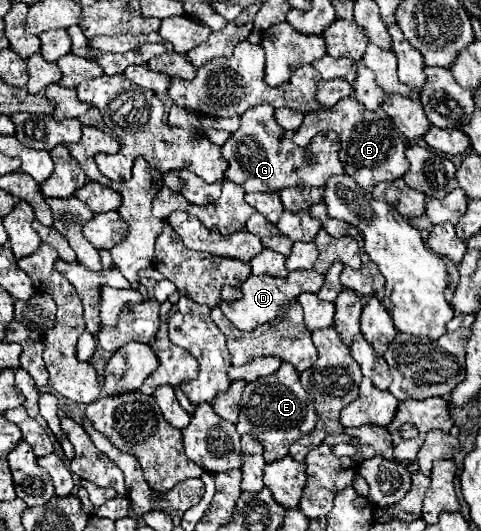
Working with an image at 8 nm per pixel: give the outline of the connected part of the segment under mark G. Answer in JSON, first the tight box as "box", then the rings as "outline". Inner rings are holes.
{"box":[222,104,344,192],"outline":[[[260,104],[260,106],[252,108],[252,110],[248,110],[248,112],[244,112],[240,128],[222,146],[222,156],[228,160],[226,178],[236,182],[238,186],[242,186],[244,192],[280,192],[284,188],[296,188],[296,186],[304,186],[304,188],[314,186],[316,188],[316,186],[326,184],[328,176],[344,172],[344,168],[342,168],[340,160],[338,160],[340,142],[338,142],[336,132],[320,132],[320,134],[316,134],[308,148],[300,148],[292,140],[284,140],[282,134],[284,134],[284,130],[276,124],[272,106]]]}

